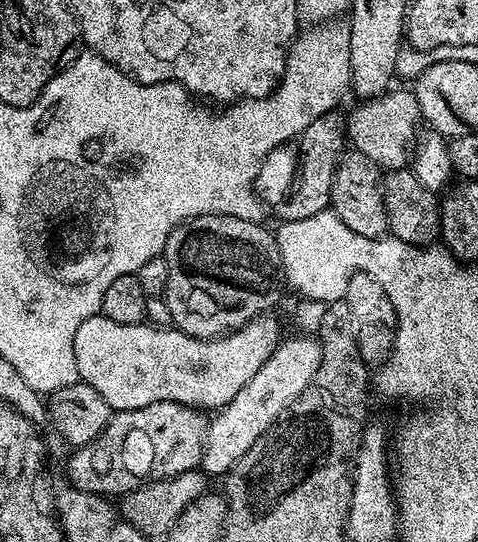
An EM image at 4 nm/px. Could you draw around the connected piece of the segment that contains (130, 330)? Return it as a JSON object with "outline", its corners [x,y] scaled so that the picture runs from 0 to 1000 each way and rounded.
{"outline":[[[209,577],[174,590],[174,598],[165,598],[165,613],[157,613],[157,672],[165,679],[167,703],[199,716],[199,723],[224,738],[230,758],[280,756],[326,742],[364,742],[423,760],[452,760],[475,747],[542,686],[542,679],[550,679],[582,633],[579,594],[571,583],[527,587],[502,609],[435,625],[402,624],[381,609],[318,598],[241,598],[241,590],[224,590]]]}

